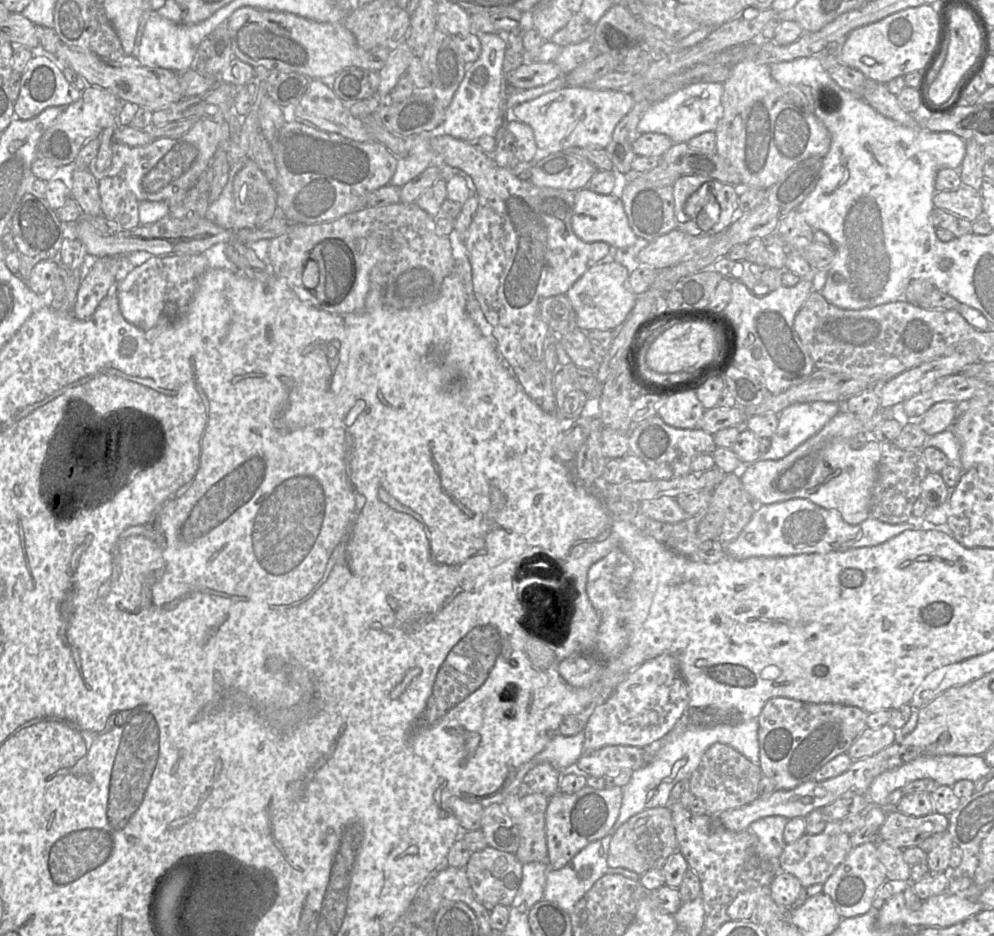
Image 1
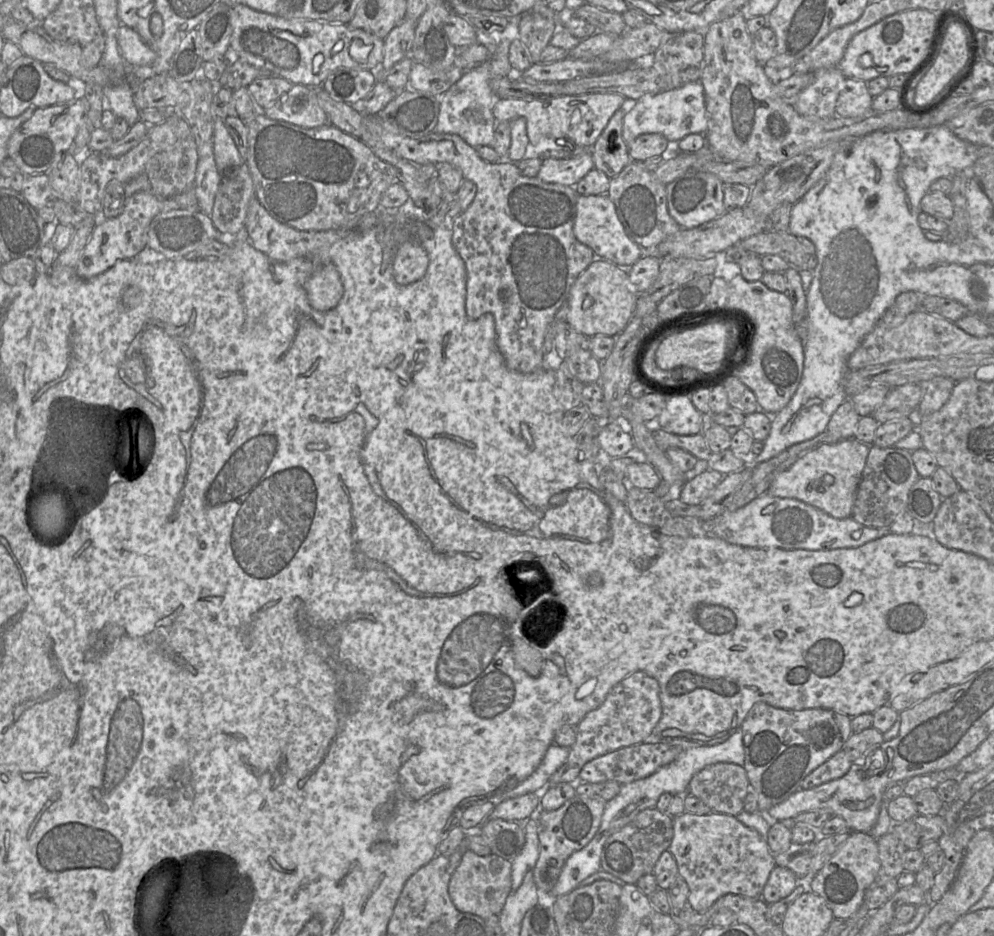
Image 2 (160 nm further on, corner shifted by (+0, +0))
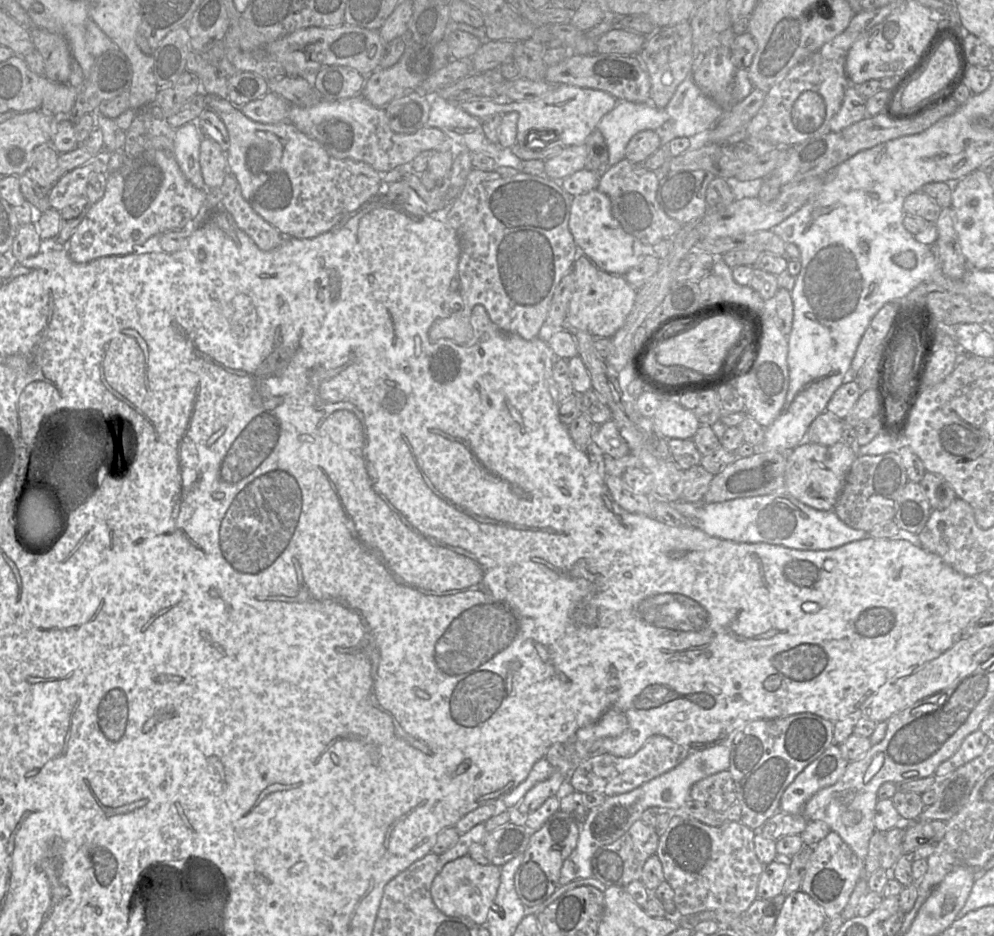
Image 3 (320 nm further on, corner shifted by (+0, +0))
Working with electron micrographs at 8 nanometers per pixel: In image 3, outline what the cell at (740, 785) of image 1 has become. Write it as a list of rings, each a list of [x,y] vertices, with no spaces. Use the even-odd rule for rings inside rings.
[[[723,770],[696,782],[690,789],[690,798],[715,811],[725,811],[737,800],[730,771]]]

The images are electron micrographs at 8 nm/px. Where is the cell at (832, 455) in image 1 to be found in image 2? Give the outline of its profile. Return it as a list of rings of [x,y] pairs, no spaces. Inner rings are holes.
[[[853,438],[840,440],[837,443],[823,444],[803,454],[788,469],[779,473],[771,483],[767,493],[774,497],[801,500],[837,519],[849,518],[852,514],[856,492],[870,447],[871,445],[867,445]]]

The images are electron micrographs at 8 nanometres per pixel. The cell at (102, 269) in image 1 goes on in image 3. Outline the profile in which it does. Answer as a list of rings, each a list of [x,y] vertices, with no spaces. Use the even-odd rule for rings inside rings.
[[[151,149],[128,157],[119,169],[108,175],[104,195],[90,205],[85,217],[70,237],[67,243],[69,256],[74,262],[83,264],[100,257],[137,252],[150,237],[182,229],[198,215],[203,204],[205,205],[205,199],[206,190],[190,183],[172,153]]]

